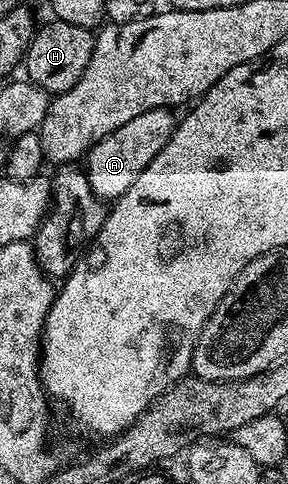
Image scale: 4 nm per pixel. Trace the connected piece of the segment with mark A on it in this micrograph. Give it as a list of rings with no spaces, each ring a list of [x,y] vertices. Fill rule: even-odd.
[[[158,107],[149,109],[149,113],[141,113],[141,117],[133,117],[133,121],[125,121],[121,129],[109,133],[99,143],[91,146],[91,150],[85,156],[85,174],[91,191],[99,199],[114,201],[122,197],[125,189],[137,181],[137,177],[165,149],[169,137],[175,131],[176,116],[168,108]]]

